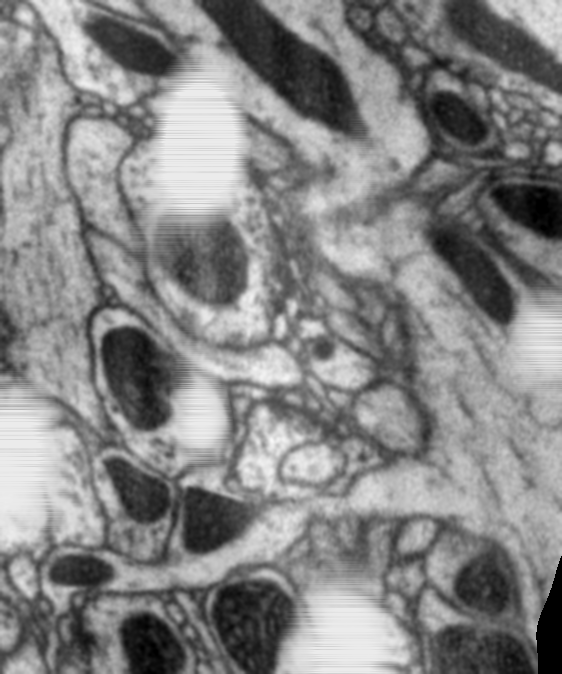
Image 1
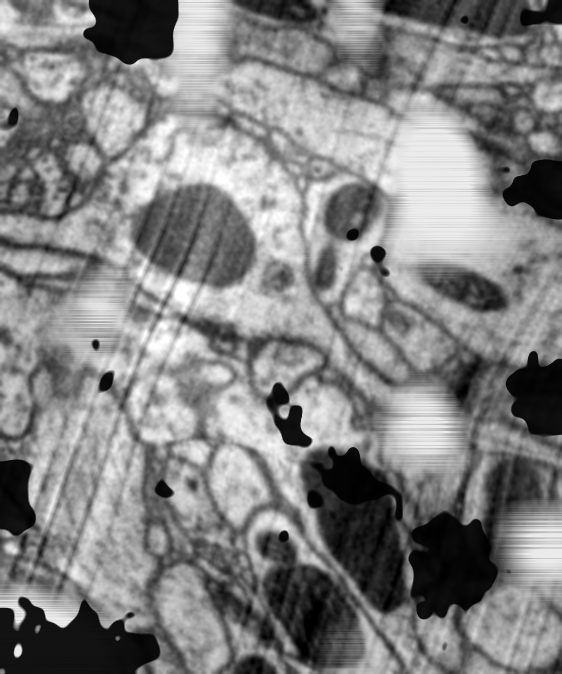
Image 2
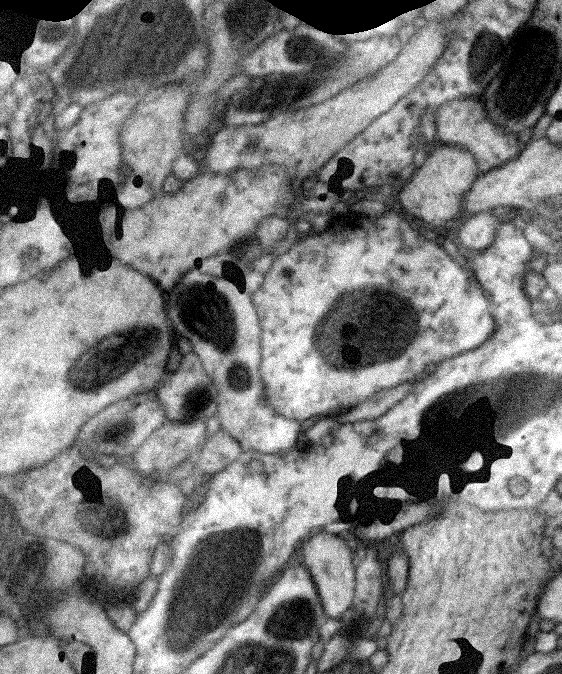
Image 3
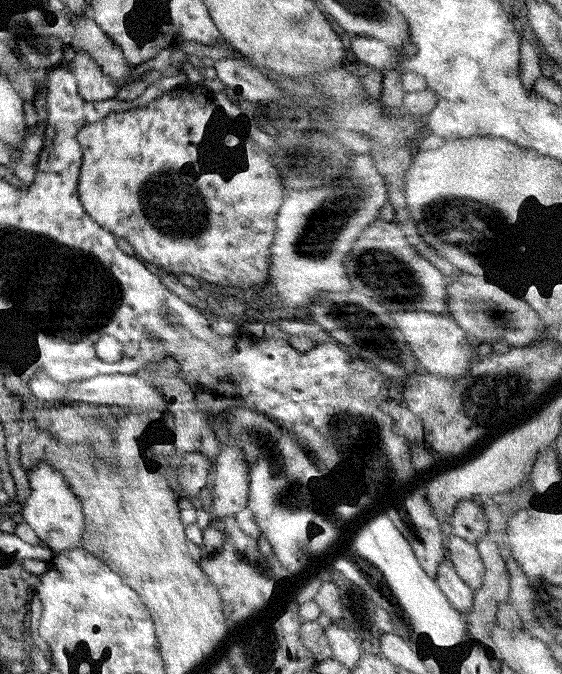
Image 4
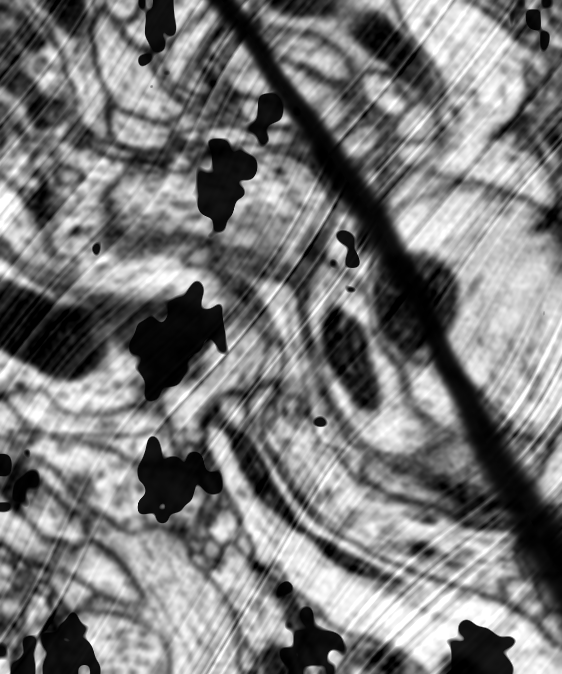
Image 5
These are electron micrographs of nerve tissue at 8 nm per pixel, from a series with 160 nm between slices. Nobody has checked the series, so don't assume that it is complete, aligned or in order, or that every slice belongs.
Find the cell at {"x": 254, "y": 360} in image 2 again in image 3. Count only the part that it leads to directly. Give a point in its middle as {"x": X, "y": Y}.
{"x": 216, "y": 315}

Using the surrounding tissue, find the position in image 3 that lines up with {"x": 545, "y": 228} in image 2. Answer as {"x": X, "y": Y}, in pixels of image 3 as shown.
{"x": 25, "y": 295}

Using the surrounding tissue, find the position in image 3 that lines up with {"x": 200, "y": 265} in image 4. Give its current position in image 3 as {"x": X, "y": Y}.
{"x": 334, "y": 385}

